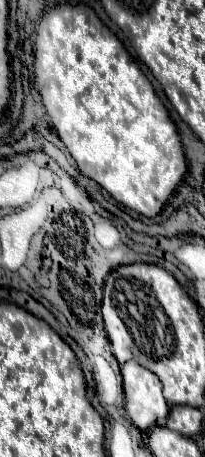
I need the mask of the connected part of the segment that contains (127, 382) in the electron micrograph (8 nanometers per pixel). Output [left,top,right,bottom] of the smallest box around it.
[121,361,169,431]

